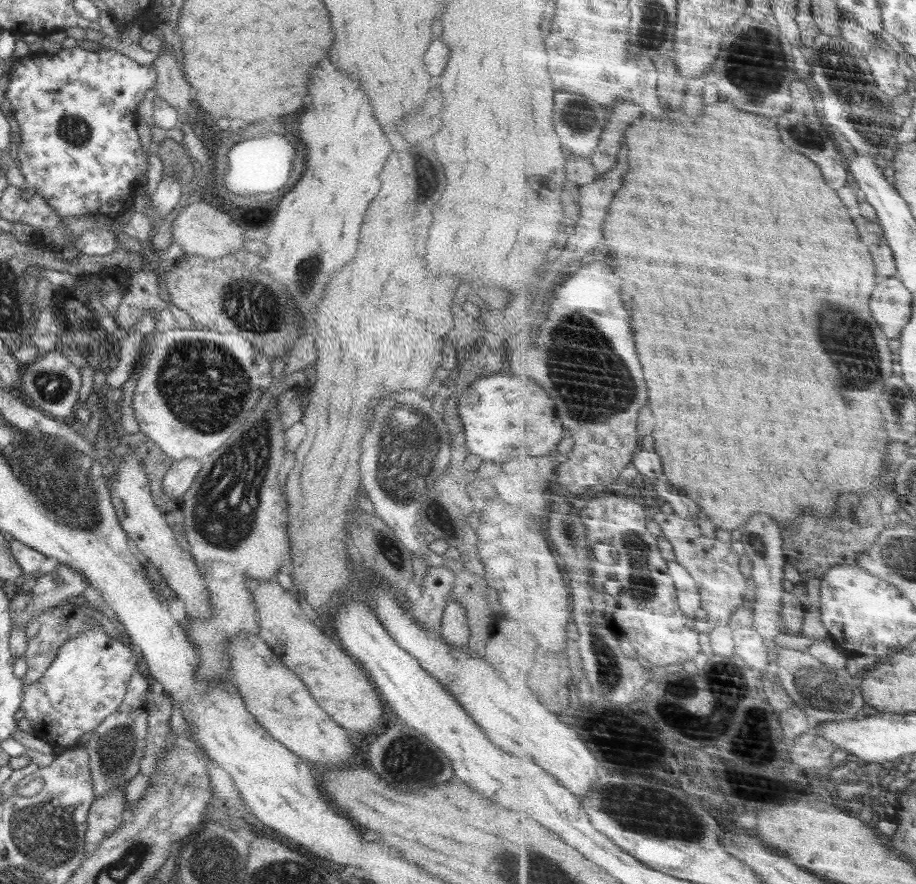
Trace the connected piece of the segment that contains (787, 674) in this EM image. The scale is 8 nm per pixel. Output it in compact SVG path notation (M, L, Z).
M780 648L778 652L778 671L782 672L784 688L794 702L808 712L812 720L832 722L832 720L852 720L862 716L867 700L863 695L861 679L852 677L848 671L839 670L831 665L823 664L816 656L790 648Z

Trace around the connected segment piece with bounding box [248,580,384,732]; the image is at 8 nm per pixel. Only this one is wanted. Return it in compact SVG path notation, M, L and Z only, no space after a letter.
M248 580L254 596L256 611L260 614L260 638L272 652L307 686L312 698L342 728L350 732L371 732L378 726L384 701L362 666L345 649L335 644L322 629L312 624L300 608L296 595L282 590L278 582Z

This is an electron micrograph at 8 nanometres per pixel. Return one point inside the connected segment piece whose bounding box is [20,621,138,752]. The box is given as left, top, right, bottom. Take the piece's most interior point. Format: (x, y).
(87, 680)

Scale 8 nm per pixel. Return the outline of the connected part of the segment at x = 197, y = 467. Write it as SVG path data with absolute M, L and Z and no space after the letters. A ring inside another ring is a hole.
M194 457L172 462L163 479L163 492L167 498L182 504L182 497L191 488L201 469L201 460Z

